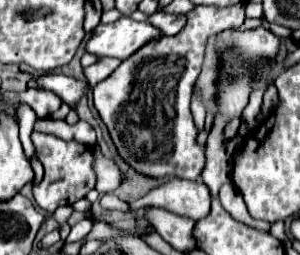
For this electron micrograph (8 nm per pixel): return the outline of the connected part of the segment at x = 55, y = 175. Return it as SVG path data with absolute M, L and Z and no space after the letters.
M32 133L32 143L36 147L36 155L44 165L44 177L40 183L32 185L32 193L36 203L44 211L54 211L60 205L74 205L78 199L86 197L90 189L94 189L96 177L92 173L92 149L78 141L64 141L56 135L48 133Z

